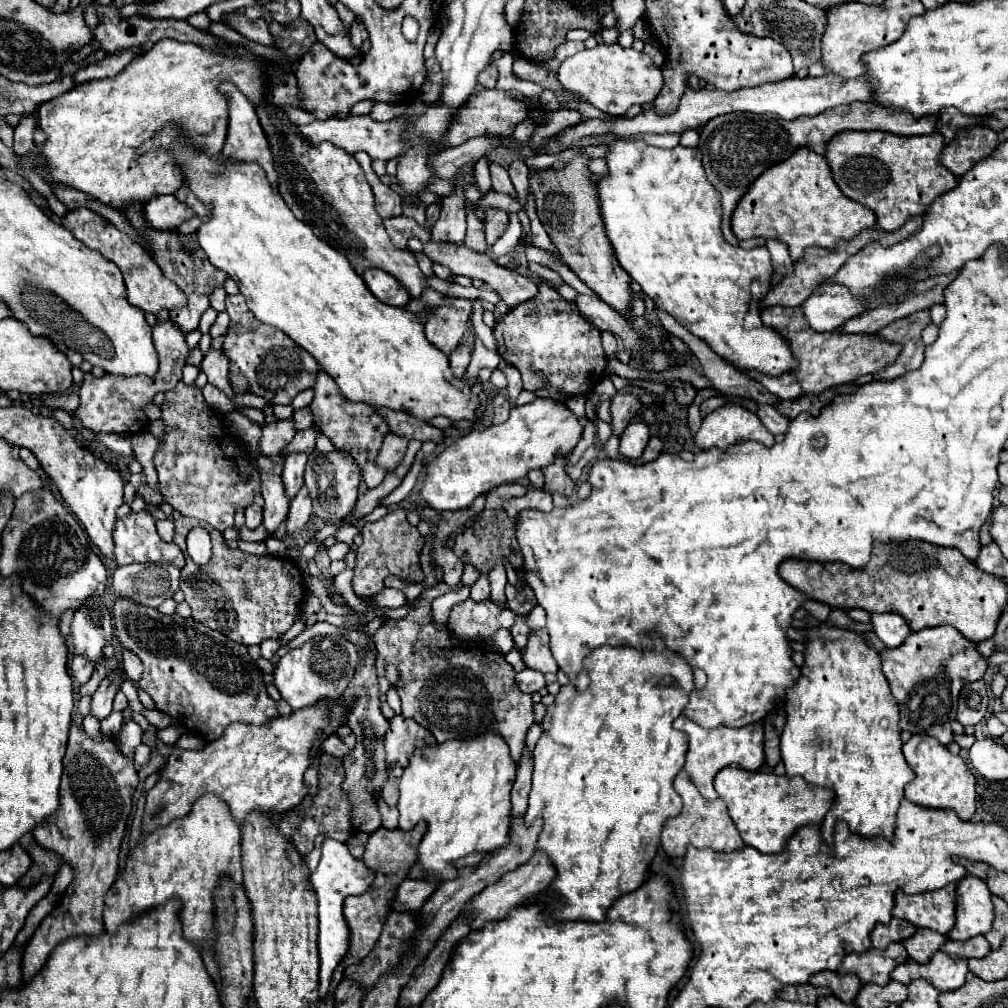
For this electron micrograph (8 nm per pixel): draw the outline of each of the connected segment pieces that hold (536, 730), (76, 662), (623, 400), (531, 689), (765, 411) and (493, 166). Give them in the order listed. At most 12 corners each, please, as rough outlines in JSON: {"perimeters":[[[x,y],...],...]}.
{"perimeters":[[[533,723],[529,728],[525,745],[532,753],[542,734],[542,727]],[[80,655],[72,657],[70,673],[76,685],[90,679],[94,667]],[[630,393],[612,397],[612,433],[622,435],[626,425],[642,409]],[[528,667],[516,675],[524,693],[546,687],[544,675]],[[758,405],[756,415],[774,435],[786,433],[788,419],[772,405]],[[490,161],[492,189],[516,199],[506,167]]]}

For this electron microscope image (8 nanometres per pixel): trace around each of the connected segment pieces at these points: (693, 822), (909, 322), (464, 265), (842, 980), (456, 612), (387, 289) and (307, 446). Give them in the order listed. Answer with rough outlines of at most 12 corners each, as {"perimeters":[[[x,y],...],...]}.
{"perimeters":[[[686,771],[674,779],[684,801],[668,819],[662,849],[732,853],[744,847],[722,799],[706,801]],[[928,309],[898,319],[880,331],[888,343],[902,345],[896,375],[914,371],[924,361],[922,329]],[[424,245],[454,275],[482,279],[510,309],[534,299],[530,277],[464,245]],[[822,971],[810,977],[844,1003],[852,1003],[862,987],[852,973]],[[490,599],[452,607],[448,627],[458,639],[486,641],[510,629],[518,613]],[[382,269],[362,273],[372,295],[386,305],[404,307],[408,291]],[[314,429],[296,431],[282,455],[312,453],[316,447]]]}

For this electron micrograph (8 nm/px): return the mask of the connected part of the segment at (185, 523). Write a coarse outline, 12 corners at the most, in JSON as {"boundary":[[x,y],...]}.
{"boundary":[[192,517],[174,519],[174,543],[184,551],[184,539],[188,531],[200,525]]}

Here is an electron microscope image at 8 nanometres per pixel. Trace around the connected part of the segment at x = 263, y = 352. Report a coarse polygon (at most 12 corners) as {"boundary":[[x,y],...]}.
{"boundary":[[226,297],[230,375],[290,405],[314,387],[318,361]]}

